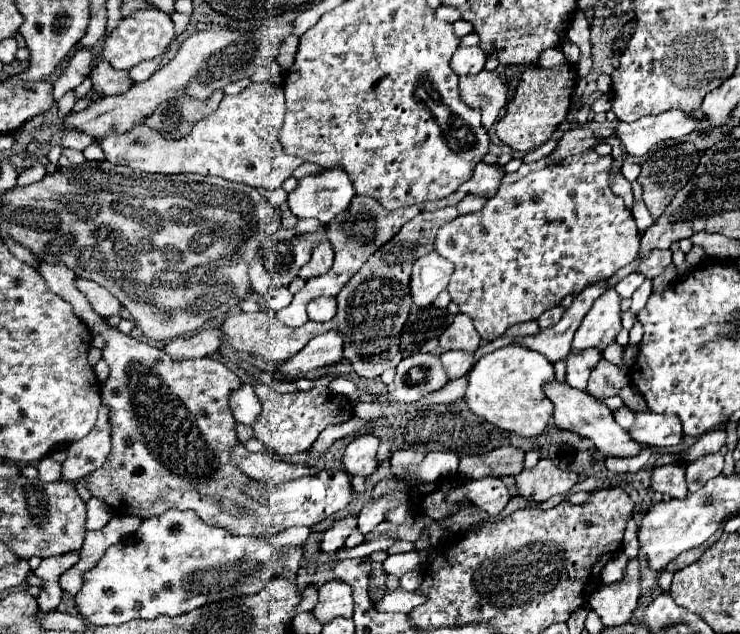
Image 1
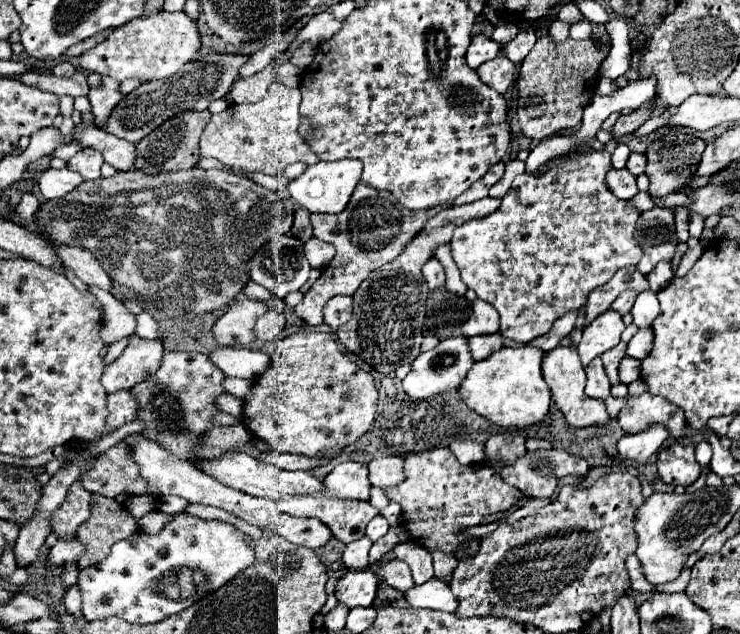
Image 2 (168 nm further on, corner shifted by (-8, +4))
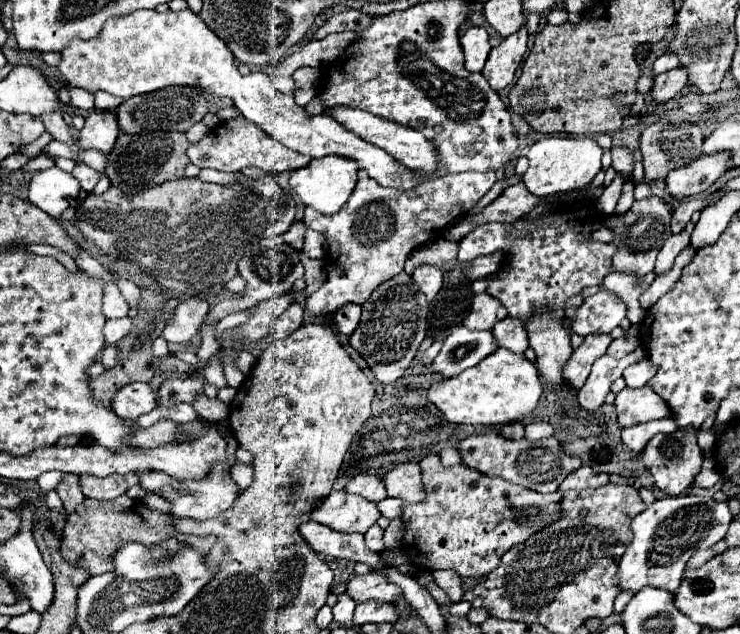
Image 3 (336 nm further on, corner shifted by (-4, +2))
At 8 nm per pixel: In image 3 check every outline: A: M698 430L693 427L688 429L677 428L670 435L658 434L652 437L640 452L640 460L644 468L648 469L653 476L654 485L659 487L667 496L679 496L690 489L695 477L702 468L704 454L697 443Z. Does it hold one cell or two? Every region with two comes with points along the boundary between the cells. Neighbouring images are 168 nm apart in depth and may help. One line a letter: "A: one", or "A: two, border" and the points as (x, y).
A: one

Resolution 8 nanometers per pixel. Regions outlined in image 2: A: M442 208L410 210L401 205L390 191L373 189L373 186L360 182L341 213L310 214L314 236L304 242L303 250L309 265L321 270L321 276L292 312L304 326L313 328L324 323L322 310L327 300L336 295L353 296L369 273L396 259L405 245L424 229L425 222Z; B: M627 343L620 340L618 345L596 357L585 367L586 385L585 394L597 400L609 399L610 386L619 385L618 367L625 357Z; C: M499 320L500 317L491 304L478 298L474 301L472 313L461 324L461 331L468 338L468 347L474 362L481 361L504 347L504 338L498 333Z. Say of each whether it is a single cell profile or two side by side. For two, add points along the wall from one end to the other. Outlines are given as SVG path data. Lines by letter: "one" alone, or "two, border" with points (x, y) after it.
A: two, border (313, 236), (329, 242), (335, 249), (332, 259), (321, 270)
B: two, border (600, 357), (604, 373), (610, 385)
C: two, border (497, 333), (473, 335), (468, 338)

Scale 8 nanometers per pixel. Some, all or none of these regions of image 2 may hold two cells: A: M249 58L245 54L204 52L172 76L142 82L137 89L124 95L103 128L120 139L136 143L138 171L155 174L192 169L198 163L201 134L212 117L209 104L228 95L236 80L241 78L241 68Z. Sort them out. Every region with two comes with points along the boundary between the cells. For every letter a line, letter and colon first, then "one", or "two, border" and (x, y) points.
A: two, border (207, 110), (187, 109), (177, 112), (151, 130), (136, 144)

